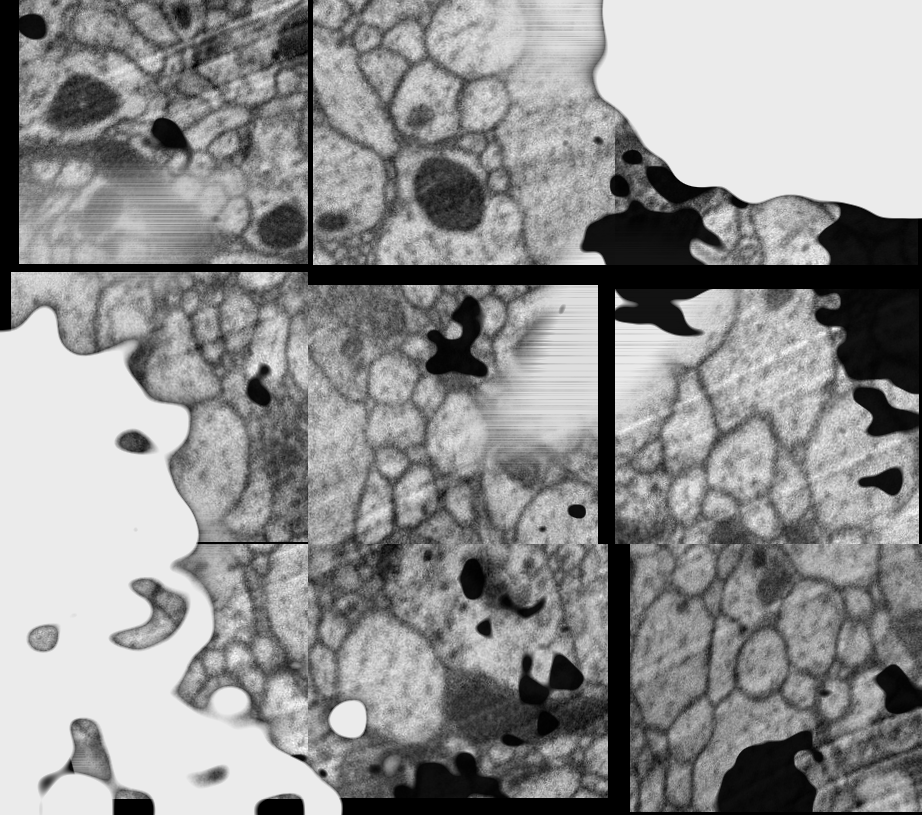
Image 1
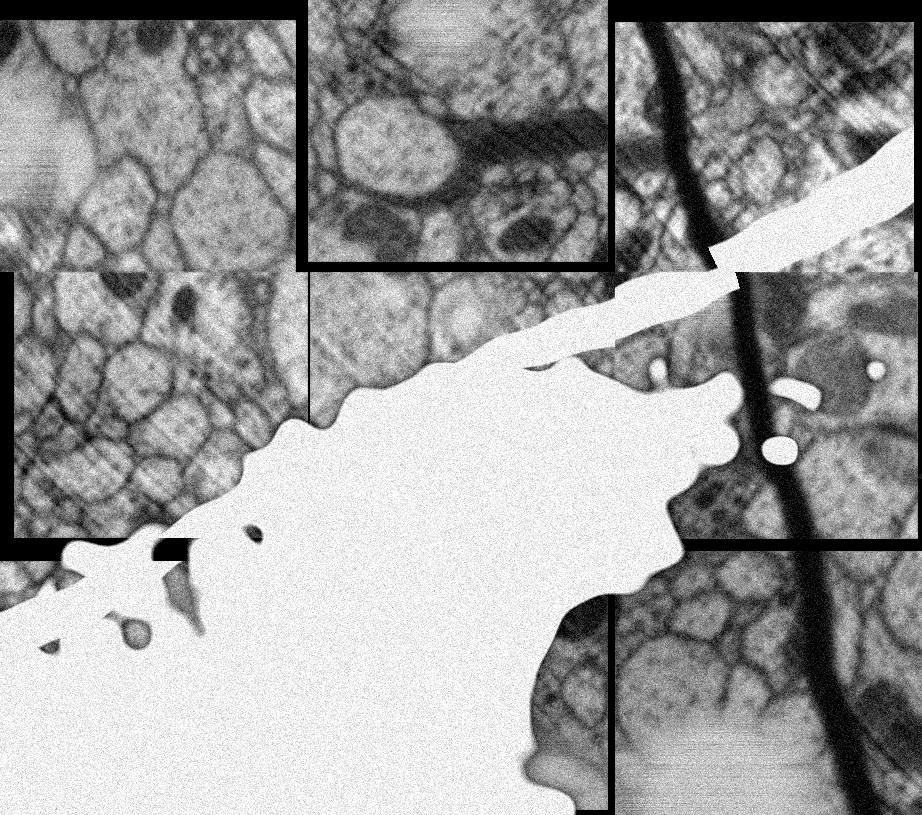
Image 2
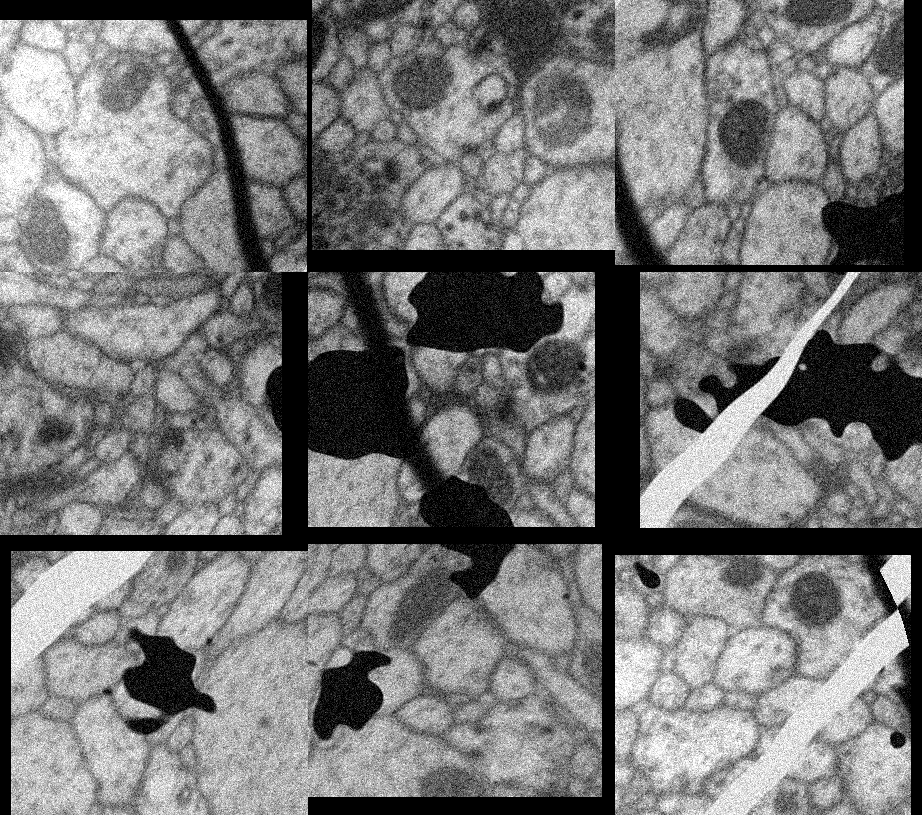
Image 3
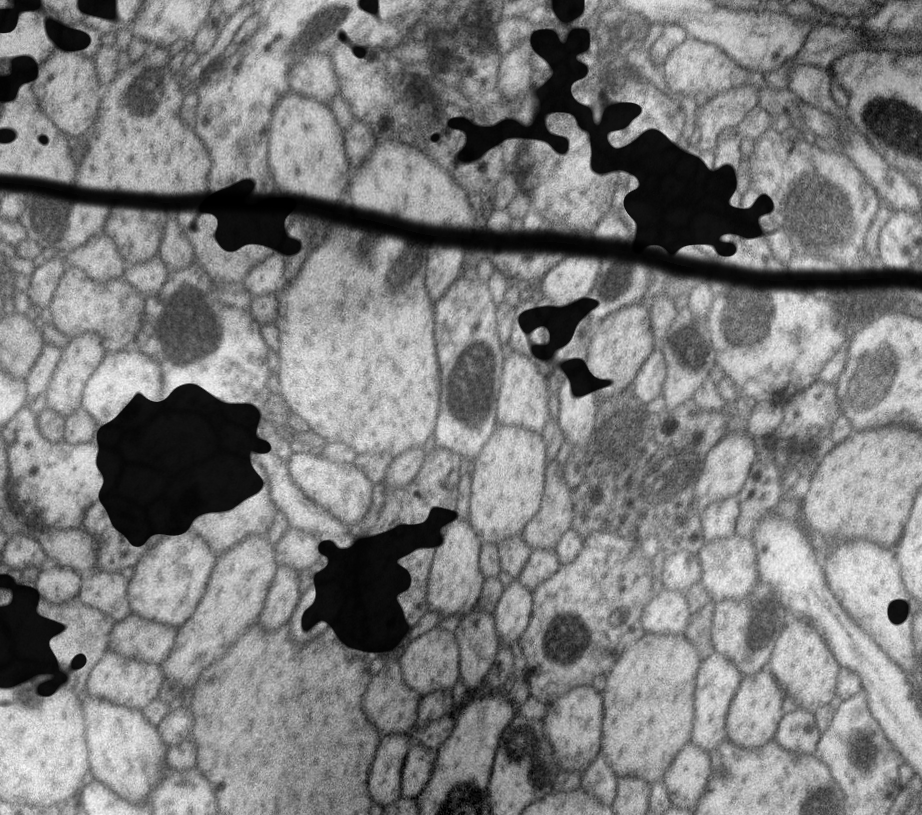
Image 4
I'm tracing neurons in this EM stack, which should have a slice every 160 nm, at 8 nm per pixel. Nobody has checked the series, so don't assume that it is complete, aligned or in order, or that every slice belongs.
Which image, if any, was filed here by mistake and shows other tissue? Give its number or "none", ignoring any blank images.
none

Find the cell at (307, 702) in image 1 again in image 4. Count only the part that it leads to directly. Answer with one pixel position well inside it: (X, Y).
(342, 488)

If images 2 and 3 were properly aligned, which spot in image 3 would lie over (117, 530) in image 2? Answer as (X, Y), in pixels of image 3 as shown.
(152, 570)

